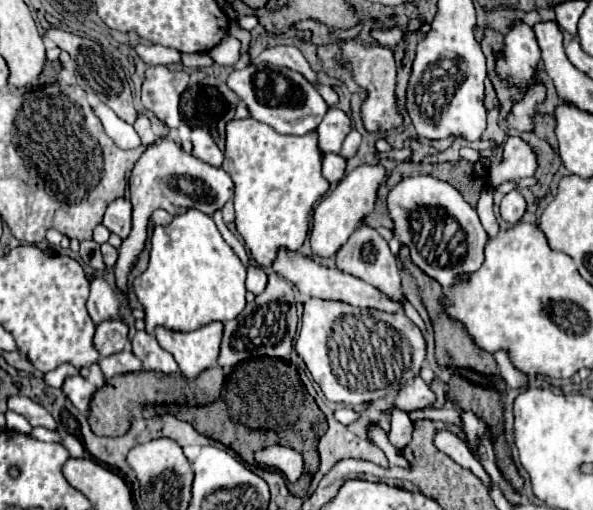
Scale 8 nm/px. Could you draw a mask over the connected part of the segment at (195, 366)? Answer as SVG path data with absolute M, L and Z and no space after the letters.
M211 322L193 332L175 332L165 326L155 328L155 338L163 350L173 354L179 370L187 378L195 378L201 370L215 364L219 356L223 324Z

